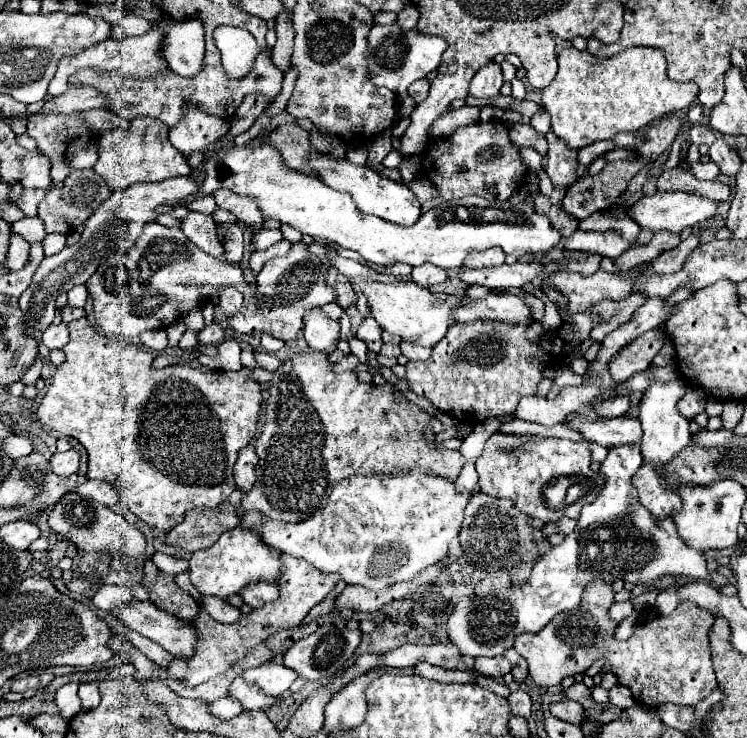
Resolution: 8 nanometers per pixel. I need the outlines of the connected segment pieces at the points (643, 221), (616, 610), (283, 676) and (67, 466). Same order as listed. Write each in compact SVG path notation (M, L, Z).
M657 191L653 195L643 195L639 201L635 201L629 209L627 209L627 215L641 227L641 229L649 229L649 231L669 231L673 235L679 235L685 227L691 227L699 221L705 221L705 219L711 219L715 215L715 209L717 209L717 203L715 201L709 201L705 197L699 197L699 195L691 195L691 193L681 193L681 191L675 191L675 193L663 193L663 191Z
M623 601L623 603L613 603L611 607L609 607L609 617L613 619L613 621L623 621L627 615L631 615L633 613L633 605L631 605L631 601Z
M267 661L255 669L243 671L243 679L249 685L257 685L261 691L265 691L265 695L281 697L281 693L287 691L291 687L291 683L297 679L297 673L293 673L291 669L287 669L281 663Z
M69 449L65 453L55 453L49 463L57 475L61 475L61 477L73 475L79 469L79 453L75 449Z

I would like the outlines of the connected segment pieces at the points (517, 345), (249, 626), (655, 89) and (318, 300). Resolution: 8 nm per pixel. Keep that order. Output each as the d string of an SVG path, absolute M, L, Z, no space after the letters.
M475 321L475 323L457 323L453 325L447 335L433 347L433 355L427 361L409 361L407 369L407 383L413 393L427 397L437 409L455 417L459 423L475 425L477 421L485 421L487 417L499 417L505 413L513 413L517 403L525 395L535 395L537 385L543 379L541 371L545 369L545 361L551 357L551 339L541 337L539 341L531 343L525 339L525 331L529 323L511 325L511 323L497 323L497 321Z
M283 555L283 569L281 569L281 597L275 603L267 603L261 609L253 609L247 615L241 615L241 619L233 625L223 625L211 619L211 615L199 607L197 617L193 619L193 625L201 631L201 643L197 643L197 655L187 661L187 681L189 685L199 685L207 681L209 677L215 677L219 673L225 673L231 665L235 665L239 659L243 659L253 647L263 643L269 635L277 633L279 629L293 629L297 627L303 617L317 605L321 603L337 585L341 577L337 573L321 573L315 569L311 563Z
M575 47L559 53L559 71L555 79L541 91L543 107L551 115L551 129L557 137L565 139L569 147L581 149L601 139L613 139L621 131L639 131L649 125L653 119L659 119L667 113L687 109L697 93L697 83L677 83L671 81L665 73L665 53L655 47L629 47L621 55L599 59L589 55L589 51L577 51Z
M303 241L293 243L289 253L283 257L275 257L267 261L257 275L257 293L265 295L269 303L263 305L245 305L233 319L229 319L231 327L239 333L269 333L277 339L291 341L297 337L303 327L303 313L307 307L317 307L335 301L335 289L327 285L327 267L315 255L309 255L307 245Z

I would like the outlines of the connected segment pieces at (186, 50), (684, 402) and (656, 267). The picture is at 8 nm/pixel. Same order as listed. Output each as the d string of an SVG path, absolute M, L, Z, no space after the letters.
M197 19L173 21L163 29L161 57L175 73L185 77L197 75L197 71L201 71L203 53L203 25Z
M699 387L697 389L687 389L685 397L681 397L681 401L677 403L677 411L685 419L693 419L697 413L705 411L705 401L707 401L705 391L701 391Z
M690 235L680 244L671 249L661 253L657 259L653 259L649 263L649 269L657 274L671 274L679 271L686 262L686 259L696 247L700 245L700 240L695 235Z

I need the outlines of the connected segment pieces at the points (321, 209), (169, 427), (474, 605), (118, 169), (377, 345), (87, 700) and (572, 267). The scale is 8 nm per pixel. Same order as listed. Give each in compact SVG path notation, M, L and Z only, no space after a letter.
M245 145L245 147L221 149L221 151L213 153L207 159L205 173L207 173L207 177L205 177L203 185L193 195L213 193L215 189L225 187L225 189L231 189L235 193L243 193L243 195L255 197L257 203L259 203L259 207L261 207L263 217L277 217L281 223L287 223L287 225L295 227L303 235L307 233L307 235L317 237L321 241L327 241L327 243L333 243L333 245L339 245L339 247L345 247L345 249L353 249L353 251L361 253L369 263L375 263L379 267L391 265L395 261L403 261L403 263L409 263L411 267L423 265L423 263L433 263L437 267L451 269L451 267L461 267L463 259L469 253L483 251L483 249L489 249L489 247L495 247L495 245L499 245L507 255L513 255L513 257L541 255L545 261L539 261L539 263L545 263L545 265L549 265L549 263L559 261L559 259L565 257L565 251L555 247L559 243L559 239L561 239L561 233L557 233L553 227L549 227L549 219L545 219L545 215L537 215L537 211L531 209L525 203L513 207L513 219L515 221L511 221L511 223L507 223L507 221L493 221L493 223L489 223L489 221L483 219L483 211L485 209L493 207L493 209L509 211L511 205L509 203L491 203L491 201L487 201L483 197L463 197L463 199L447 201L441 207L433 207L431 211L423 213L413 225L403 227L403 225L395 225L395 223L377 219L373 215L365 215L365 213L357 211L357 207L353 207L351 195L345 195L341 191L333 191L331 187L327 187L323 181L319 181L313 175L303 175L303 173L297 173L297 171L291 171L289 167L285 167L285 163L281 159L281 153L273 145L261 145L261 147L249 147L249 145Z
M87 317L75 319L67 327L69 343L63 347L67 361L57 367L51 387L37 409L37 419L61 435L75 437L87 449L87 477L113 483L121 491L121 503L149 527L163 533L177 527L189 509L211 509L227 501L235 491L235 459L255 437L263 409L261 383L253 379L251 369L201 371L187 365L155 369L149 351L99 335Z
M635 443L611 447L607 459L599 467L599 475L603 477L599 495L593 503L589 503L581 509L581 517L577 519L575 531L569 533L561 545L557 545L549 553L545 553L539 559L539 563L535 563L531 579L525 587L507 589L507 597L493 595L493 597L485 597L485 599L479 599L479 597L463 599L455 607L455 611L449 615L447 639L453 641L461 649L461 653L469 655L469 657L501 655L505 649L513 647L513 639L519 633L541 631L557 613L571 611L573 607L577 607L577 603L581 601L581 593L585 591L587 583L591 583L595 577L605 583L613 583L615 579L621 579L621 581L629 581L633 585L655 585L663 575L685 575L685 577L693 577L693 579L713 581L719 587L723 587L727 583L727 577L723 577L719 573L711 575L707 571L707 561L705 561L703 553L691 551L691 547L685 547L685 543L681 543L681 537L677 535L677 531L673 527L673 521L657 519L651 511L645 511L645 507L641 505L637 489L631 483L633 475L641 467L641 463L643 463L643 457Z
M139 115L131 121L129 129L115 129L103 133L99 139L99 161L93 169L103 177L103 181L111 187L111 191L121 191L129 187L129 183L141 181L165 181L171 177L191 175L191 167L171 143L169 143L169 127L159 119Z
M369 313L369 315L363 319L363 323L359 325L357 335L359 335L359 339L363 339L363 341L367 343L369 351L379 353L379 349L381 349L381 345L383 345L383 341L381 341L381 327L377 325L377 321L373 319L371 313Z
M81 683L79 685L79 697L81 697L81 710L88 711L97 707L100 703L100 694L97 691L97 683Z
M589 255L587 259L571 259L561 269L563 271L577 271L581 275L591 275L595 269L599 269L599 263L601 263L599 255Z

